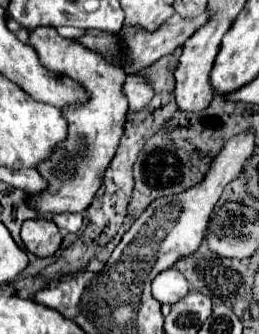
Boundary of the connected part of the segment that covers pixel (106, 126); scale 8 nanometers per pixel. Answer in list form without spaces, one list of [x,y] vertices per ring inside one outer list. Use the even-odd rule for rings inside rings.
[[[38,27],[30,31],[30,45],[36,49],[40,63],[58,75],[68,75],[72,81],[80,83],[88,93],[88,101],[82,105],[64,107],[62,115],[68,121],[68,137],[58,143],[52,155],[36,165],[38,173],[48,181],[48,187],[28,199],[28,205],[40,215],[56,215],[56,213],[80,213],[88,209],[96,191],[102,185],[104,171],[112,161],[118,141],[124,133],[126,109],[128,101],[120,91],[126,73],[120,67],[106,61],[100,53],[86,51],[72,39],[64,39],[52,27]]]

